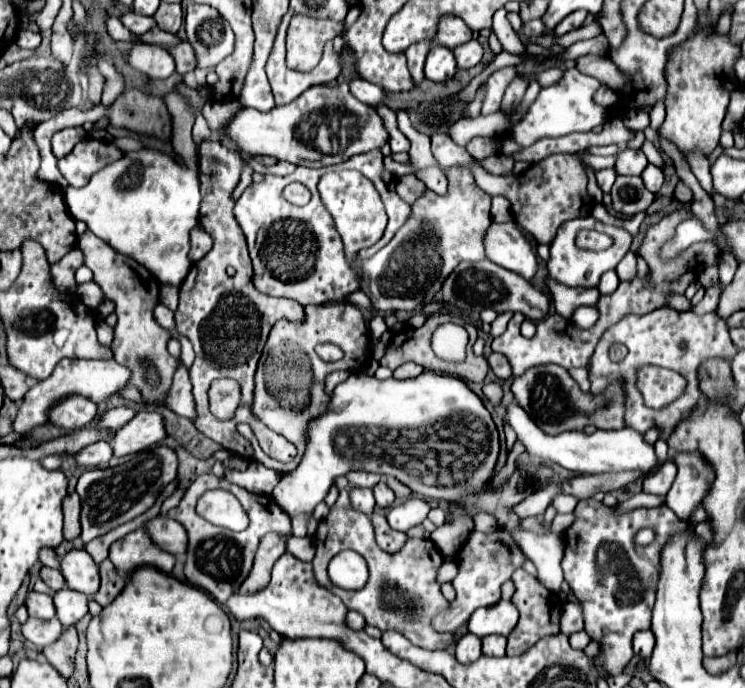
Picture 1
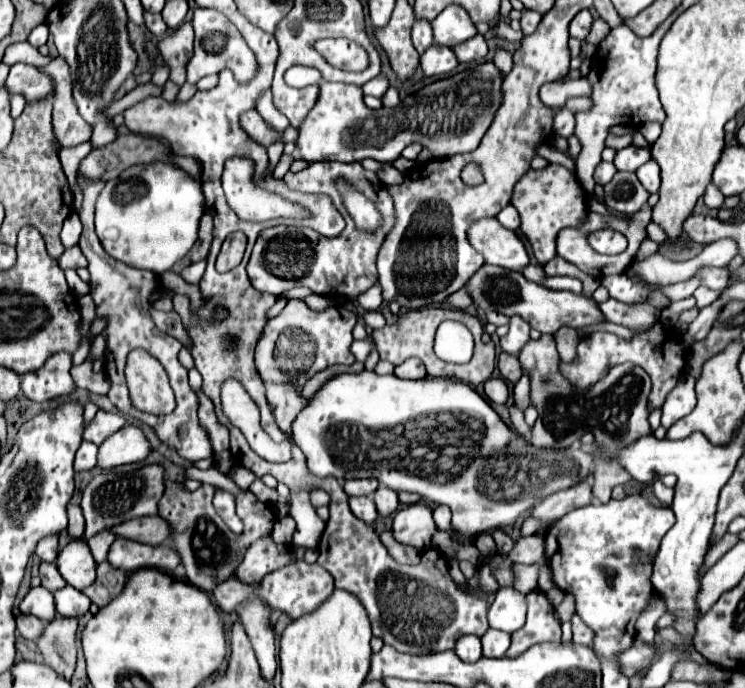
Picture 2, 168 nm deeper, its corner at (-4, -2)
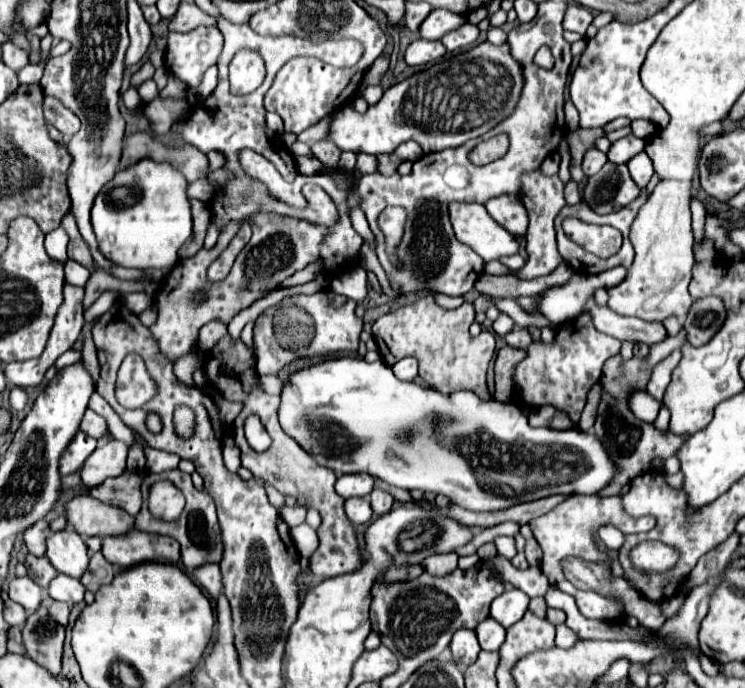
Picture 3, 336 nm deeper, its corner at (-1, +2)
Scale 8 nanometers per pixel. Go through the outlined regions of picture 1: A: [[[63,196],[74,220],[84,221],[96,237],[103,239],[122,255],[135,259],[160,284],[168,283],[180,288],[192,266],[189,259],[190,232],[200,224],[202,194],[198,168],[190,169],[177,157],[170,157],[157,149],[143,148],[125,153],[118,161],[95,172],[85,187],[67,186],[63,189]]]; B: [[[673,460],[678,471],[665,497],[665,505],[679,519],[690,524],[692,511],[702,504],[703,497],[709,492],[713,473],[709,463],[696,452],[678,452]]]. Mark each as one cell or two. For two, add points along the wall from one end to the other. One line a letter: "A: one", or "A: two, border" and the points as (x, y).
A: one
B: one

